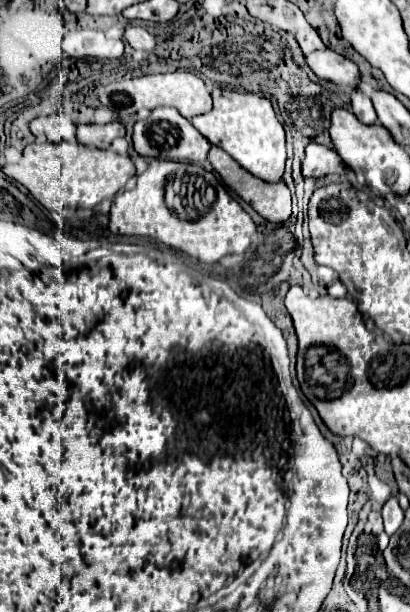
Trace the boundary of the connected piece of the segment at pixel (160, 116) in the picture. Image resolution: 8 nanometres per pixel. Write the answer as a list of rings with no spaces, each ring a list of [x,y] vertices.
[[[158,107],[150,113],[148,119],[138,121],[134,125],[132,133],[132,147],[138,155],[144,157],[156,157],[156,159],[172,159],[172,161],[192,161],[202,163],[206,161],[206,155],[210,151],[210,143],[196,131],[196,127],[184,119],[176,109],[172,107]]]

